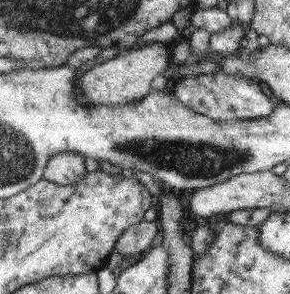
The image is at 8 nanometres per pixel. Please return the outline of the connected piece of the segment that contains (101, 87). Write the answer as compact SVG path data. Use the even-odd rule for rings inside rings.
M151 42L149 44L144 44L137 50L127 50L126 52L121 52L116 55L111 60L94 66L92 70L88 70L77 84L75 82L75 88L77 90L78 86L80 91L88 97L90 105L96 107L98 105L104 105L106 107L118 107L118 105L128 105L136 101L144 99L144 97L150 95L150 84L152 80L157 76L161 76L166 72L170 62L172 62L172 45L162 42Z

